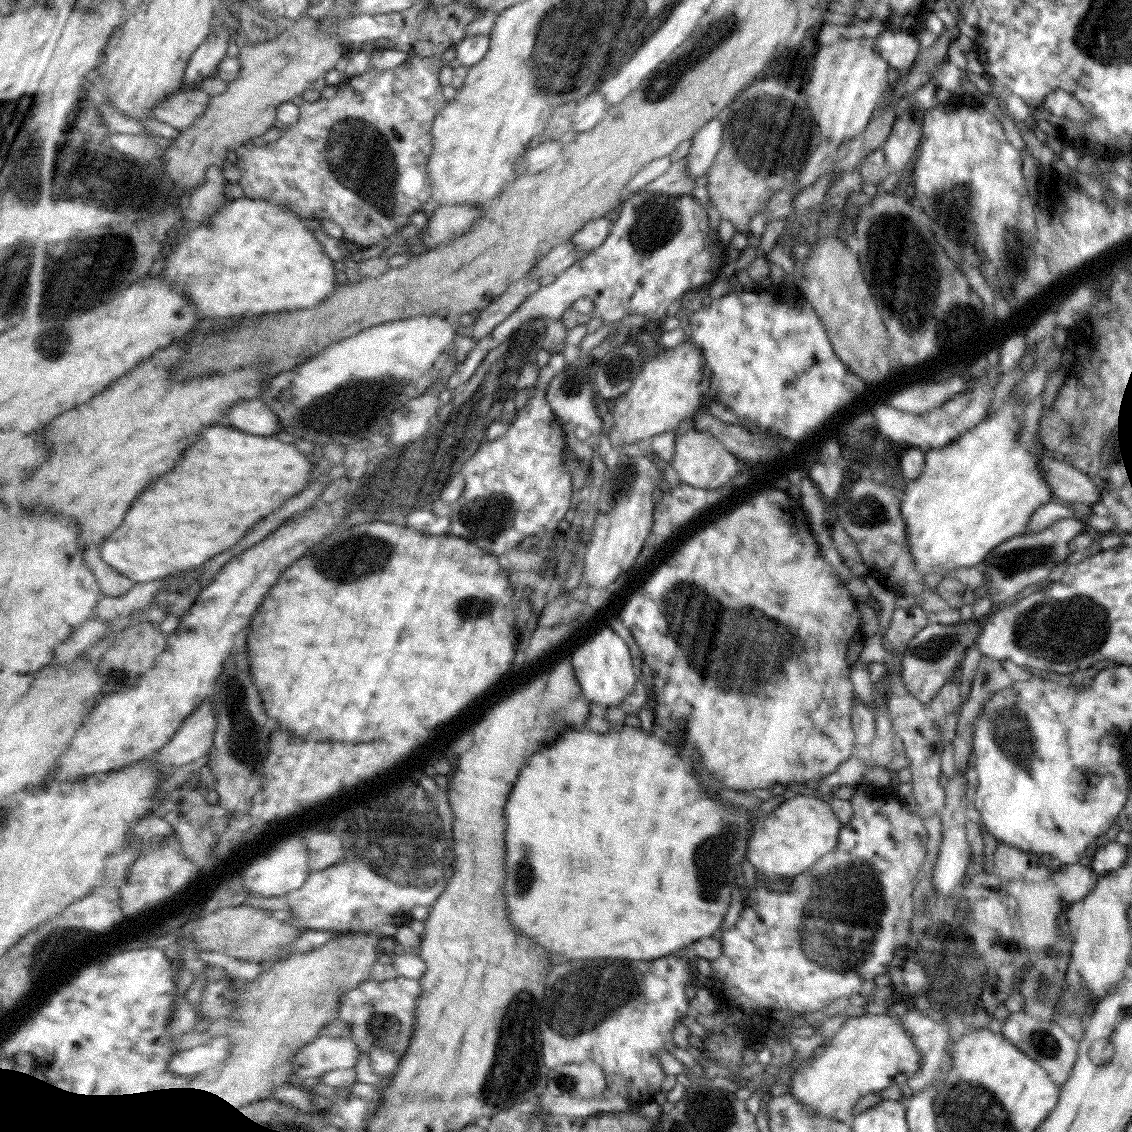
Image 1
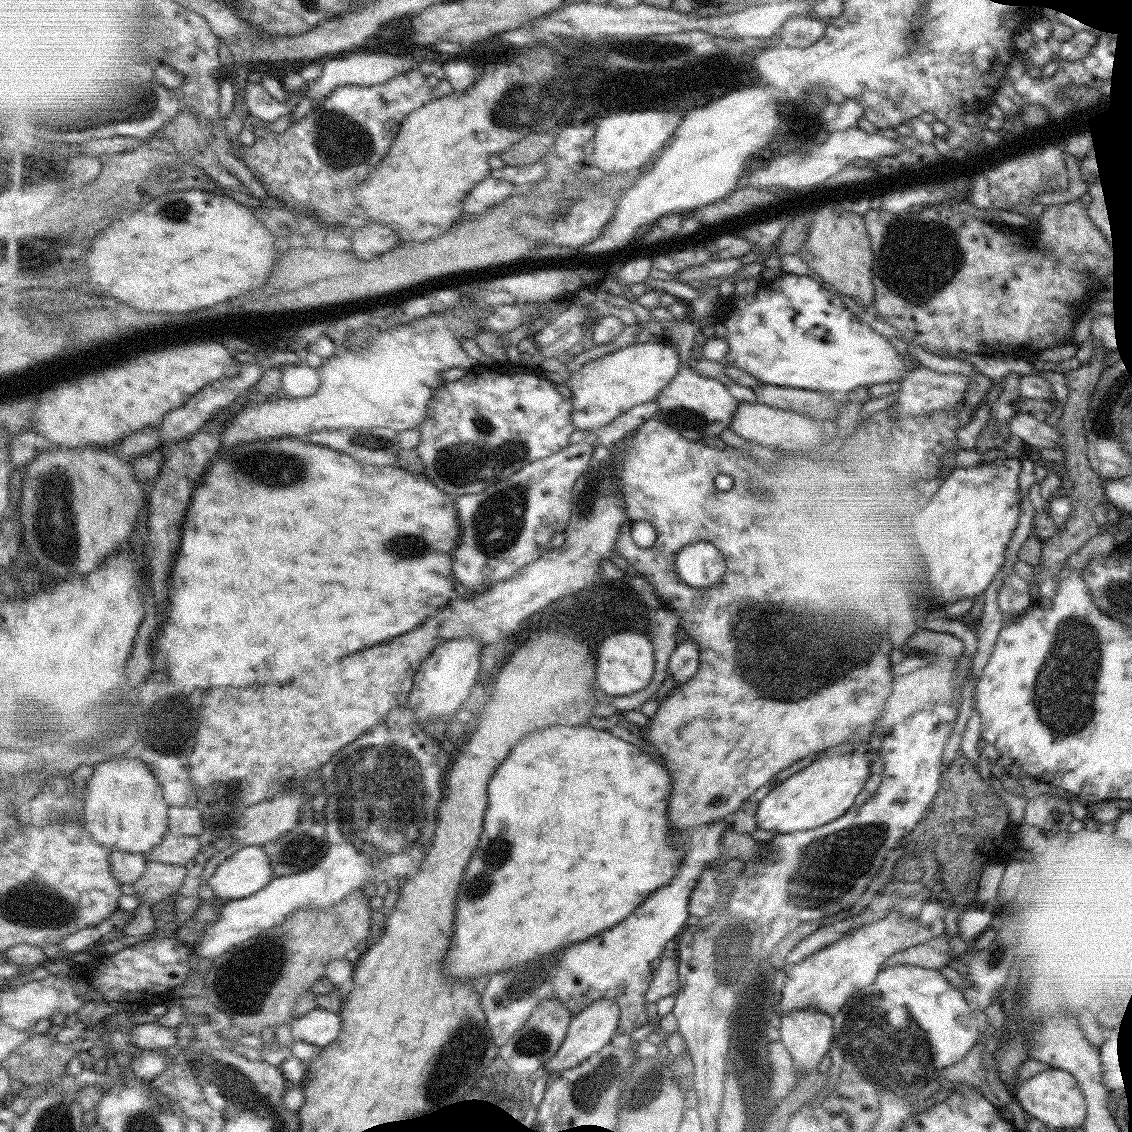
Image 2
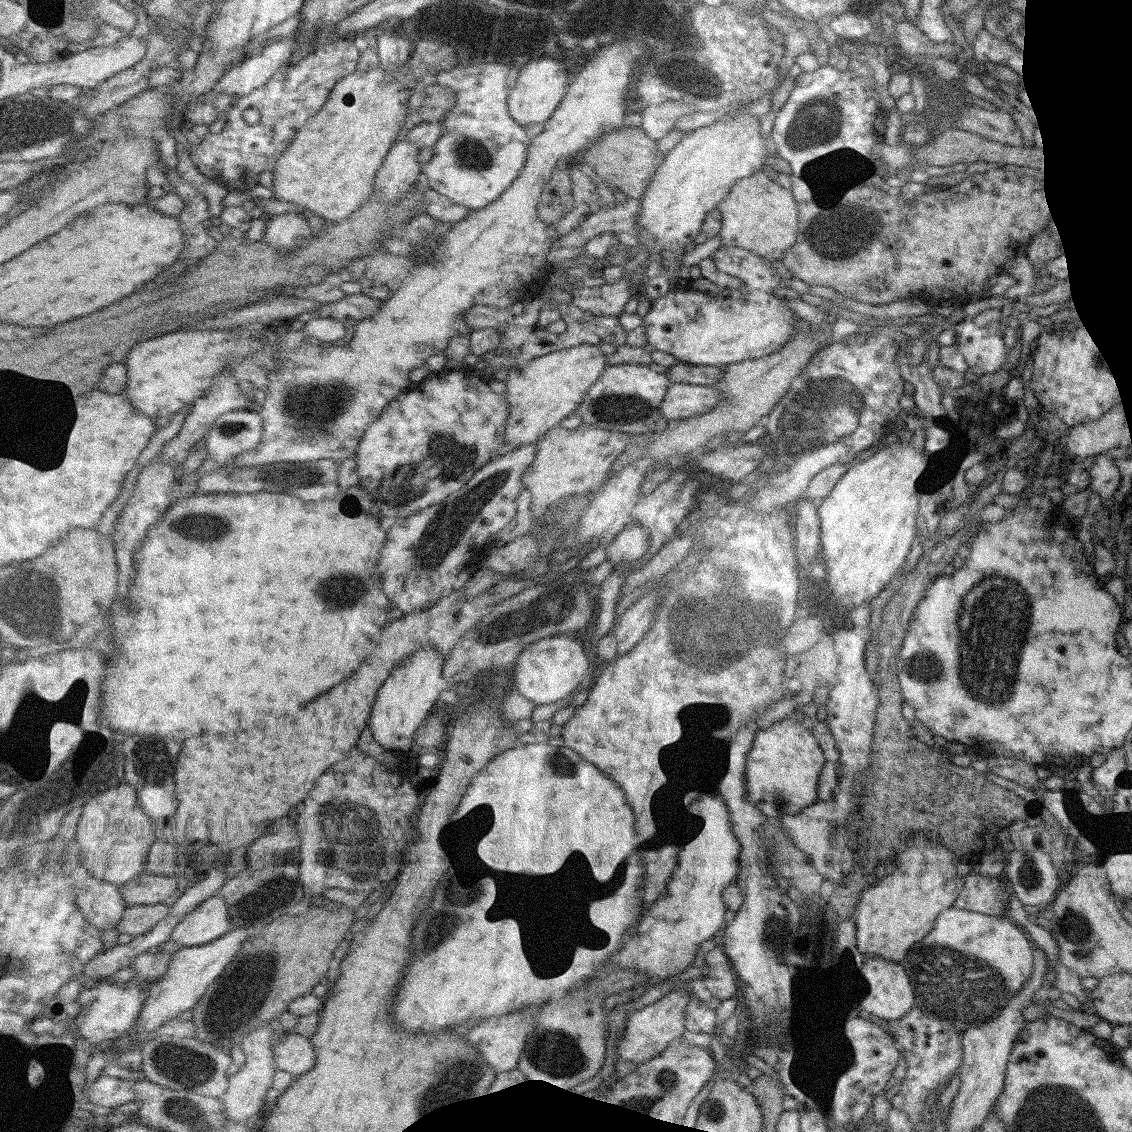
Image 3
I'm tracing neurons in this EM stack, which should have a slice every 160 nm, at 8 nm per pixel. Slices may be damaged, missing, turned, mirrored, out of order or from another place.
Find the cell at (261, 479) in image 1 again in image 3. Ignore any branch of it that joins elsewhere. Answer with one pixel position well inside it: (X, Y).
(68, 472)

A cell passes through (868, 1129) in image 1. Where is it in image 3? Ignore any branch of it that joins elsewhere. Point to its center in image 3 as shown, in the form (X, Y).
(884, 991)

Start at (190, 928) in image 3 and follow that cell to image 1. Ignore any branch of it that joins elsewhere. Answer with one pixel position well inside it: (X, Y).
(280, 871)

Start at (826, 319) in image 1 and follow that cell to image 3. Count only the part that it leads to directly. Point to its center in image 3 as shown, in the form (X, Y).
(761, 215)

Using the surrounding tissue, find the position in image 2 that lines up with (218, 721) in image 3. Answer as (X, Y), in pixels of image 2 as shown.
(239, 677)

